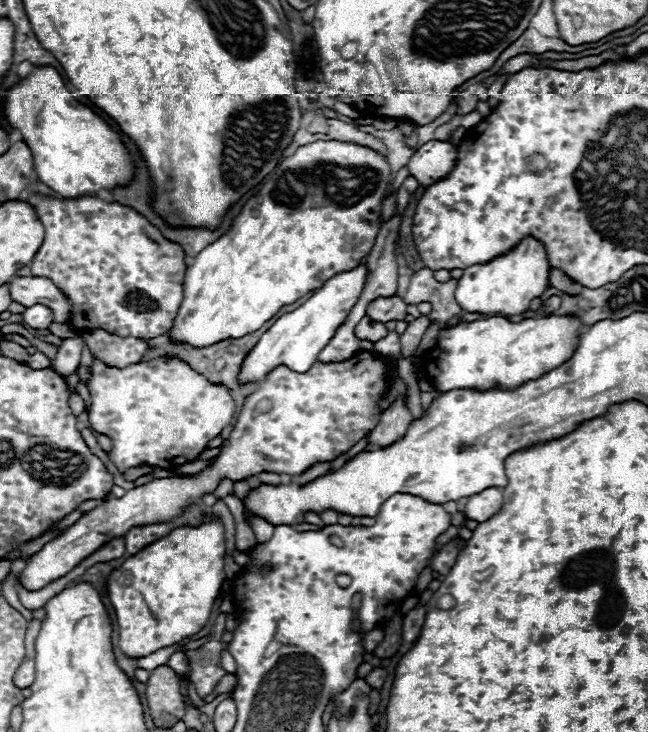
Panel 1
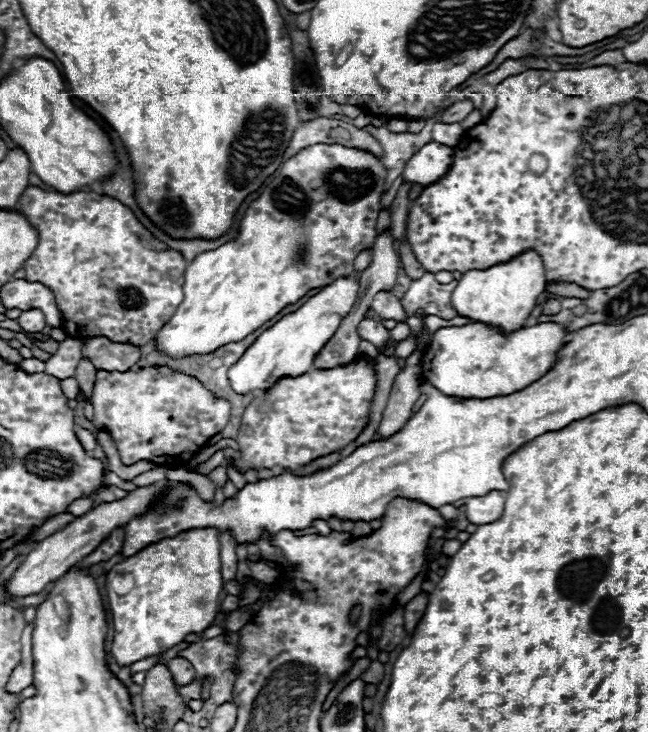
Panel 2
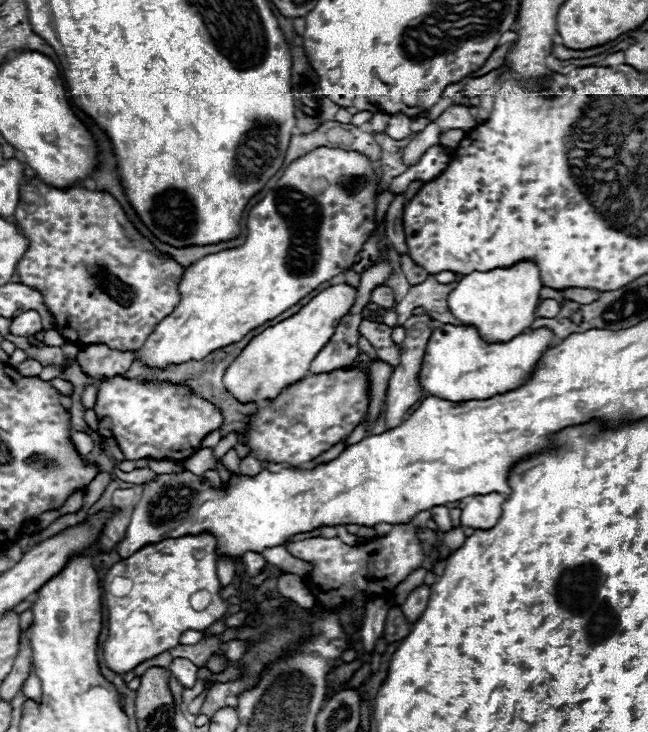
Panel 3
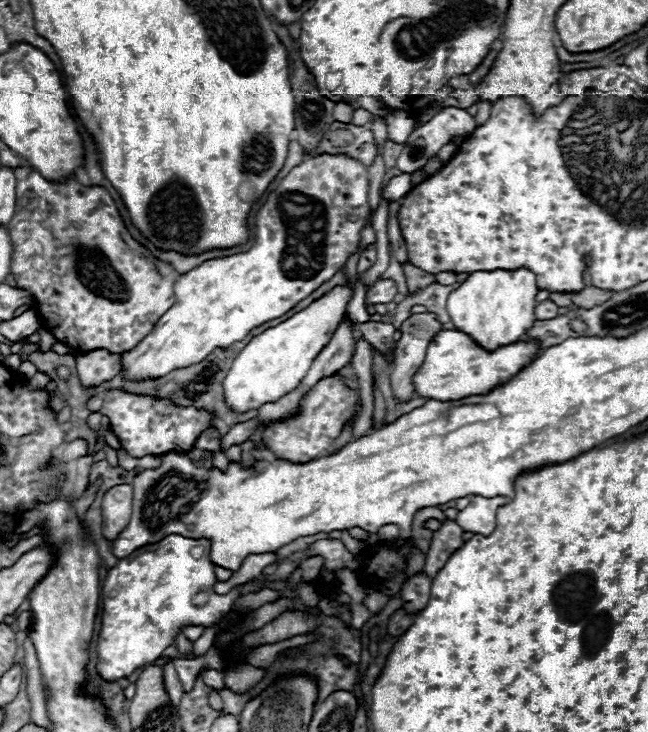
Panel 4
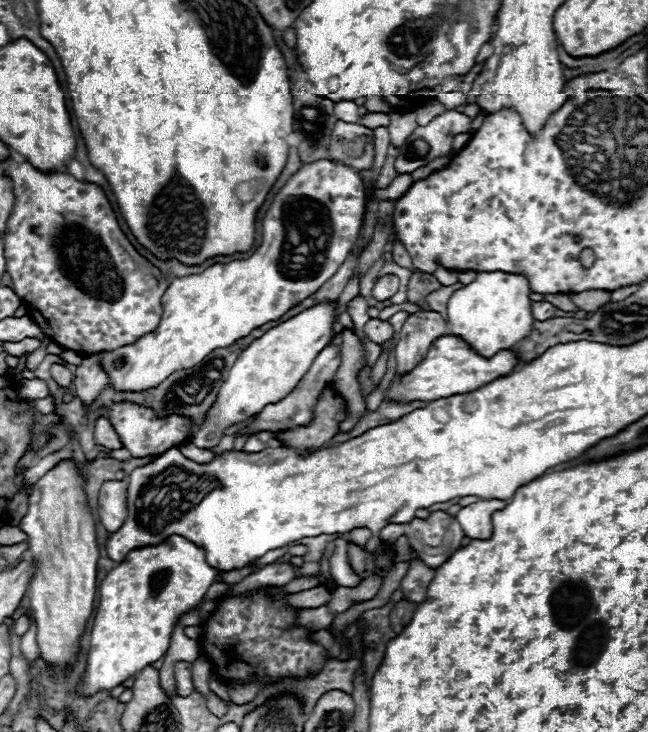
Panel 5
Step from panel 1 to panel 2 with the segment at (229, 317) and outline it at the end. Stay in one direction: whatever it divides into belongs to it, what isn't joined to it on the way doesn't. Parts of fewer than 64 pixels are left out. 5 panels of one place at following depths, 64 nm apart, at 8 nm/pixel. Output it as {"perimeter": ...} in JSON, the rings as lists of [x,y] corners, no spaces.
{"perimeter":[[[314,144],[286,160],[270,186],[254,200],[242,222],[238,240],[202,252],[184,272],[184,300],[172,318],[158,330],[156,348],[172,358],[208,354],[228,342],[240,342],[252,330],[272,320],[284,306],[298,302],[312,288],[330,284],[354,272],[354,258],[376,238],[376,218],[384,192],[386,170],[376,156],[356,148]]]}

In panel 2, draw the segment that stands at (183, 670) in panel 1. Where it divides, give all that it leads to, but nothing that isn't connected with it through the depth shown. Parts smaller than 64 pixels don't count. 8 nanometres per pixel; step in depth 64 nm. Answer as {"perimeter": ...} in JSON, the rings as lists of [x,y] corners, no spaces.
{"perimeter":[[[174,658],[168,664],[168,670],[170,670],[170,674],[172,674],[172,678],[174,678],[174,682],[178,686],[190,684],[194,680],[194,676],[196,676],[196,670],[192,668],[192,664],[186,658]]]}

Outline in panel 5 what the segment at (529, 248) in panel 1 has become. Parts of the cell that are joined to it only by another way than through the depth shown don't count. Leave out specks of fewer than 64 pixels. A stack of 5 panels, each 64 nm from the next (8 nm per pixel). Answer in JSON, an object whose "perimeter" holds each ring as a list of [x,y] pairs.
{"perimeter":[[[478,272],[476,280],[456,290],[448,302],[450,334],[460,336],[476,354],[492,358],[502,350],[514,348],[532,330],[534,316],[530,312],[528,280],[518,274]]]}

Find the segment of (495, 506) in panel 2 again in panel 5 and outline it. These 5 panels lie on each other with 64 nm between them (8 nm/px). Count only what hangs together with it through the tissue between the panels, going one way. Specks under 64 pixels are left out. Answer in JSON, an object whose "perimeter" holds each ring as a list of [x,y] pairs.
{"perimeter":[[[480,500],[462,508],[456,514],[456,520],[462,526],[464,536],[468,536],[470,540],[488,540],[492,536],[492,514],[496,510],[502,510],[504,506],[506,500]]]}

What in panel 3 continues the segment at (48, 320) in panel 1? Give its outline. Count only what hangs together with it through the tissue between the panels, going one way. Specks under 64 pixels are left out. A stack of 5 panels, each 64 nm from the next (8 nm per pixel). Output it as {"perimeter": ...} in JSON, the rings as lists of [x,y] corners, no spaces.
{"perimeter":[[[26,310],[20,316],[12,318],[10,334],[14,336],[32,336],[42,330],[42,318],[36,310]]]}

